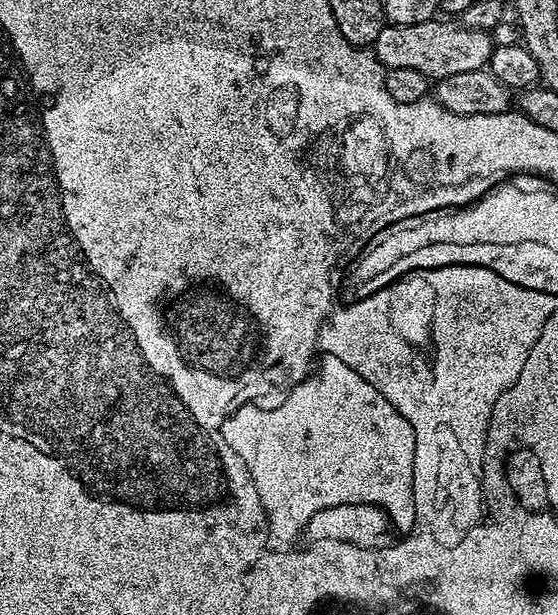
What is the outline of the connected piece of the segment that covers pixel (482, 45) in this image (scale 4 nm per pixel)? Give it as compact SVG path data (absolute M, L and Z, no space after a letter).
M432 18L424 25L388 25L380 29L373 53L383 68L416 69L432 81L452 77L452 73L468 73L468 69L483 69L489 64L495 45L487 32L464 27L454 21L438 22L437 18Z

